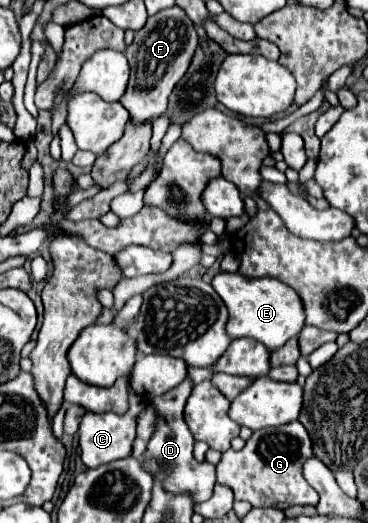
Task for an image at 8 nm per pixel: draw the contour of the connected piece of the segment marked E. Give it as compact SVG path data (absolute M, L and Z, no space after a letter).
M219 272L211 286L221 296L229 310L227 336L229 338L255 338L271 352L281 348L291 336L297 336L305 326L303 304L287 284L275 278L245 278L239 272Z

